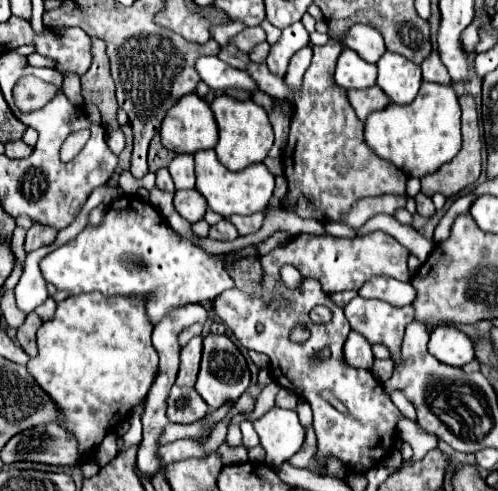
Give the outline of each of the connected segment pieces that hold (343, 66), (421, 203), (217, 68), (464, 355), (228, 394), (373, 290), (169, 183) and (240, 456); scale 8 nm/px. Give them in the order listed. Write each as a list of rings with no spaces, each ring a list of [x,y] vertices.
[[[343,50],[337,60],[335,82],[349,90],[349,88],[369,88],[377,80],[377,66],[365,62],[355,54],[355,50]]]
[[[421,192],[415,196],[415,202],[417,202],[417,212],[421,214],[421,216],[433,216],[435,214],[435,206],[433,206],[433,202],[431,202],[431,198],[429,196],[423,196]]]
[[[201,56],[195,62],[197,74],[201,80],[211,88],[211,90],[227,90],[227,88],[243,88],[243,90],[253,90],[257,84],[251,80],[251,76],[243,70],[235,70],[229,64],[223,64],[217,56]]]
[[[437,326],[431,332],[429,352],[449,366],[465,366],[475,358],[471,338],[455,326]]]
[[[209,334],[203,338],[203,358],[201,358],[201,370],[197,376],[195,390],[209,404],[211,410],[217,410],[229,400],[235,402],[249,388],[249,380],[251,376],[249,376],[249,368],[243,354],[235,348],[235,344],[225,334],[221,336]]]
[[[375,276],[359,290],[361,298],[377,298],[391,306],[407,306],[415,300],[415,288],[411,282],[399,282],[391,276]]]
[[[159,168],[155,174],[157,174],[157,188],[169,190],[169,192],[175,190],[175,188],[173,188],[173,180],[171,180],[171,174],[169,174],[167,168]]]
[[[221,444],[219,452],[221,452],[221,458],[223,458],[223,464],[243,464],[243,462],[247,462],[247,450],[243,446],[229,448],[227,444]]]

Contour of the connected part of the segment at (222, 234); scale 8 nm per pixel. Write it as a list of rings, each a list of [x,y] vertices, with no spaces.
[[[221,220],[213,228],[209,228],[209,236],[213,240],[235,240],[239,234],[237,234],[237,228],[229,220]]]

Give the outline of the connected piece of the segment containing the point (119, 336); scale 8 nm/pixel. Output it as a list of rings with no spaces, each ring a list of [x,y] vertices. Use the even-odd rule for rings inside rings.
[[[99,292],[69,296],[67,300],[57,302],[53,320],[43,322],[37,332],[39,354],[27,362],[27,370],[57,406],[59,426],[77,438],[79,462],[91,448],[95,450],[109,432],[113,432],[123,414],[127,418],[127,412],[145,400],[157,374],[157,352],[151,344],[153,324],[145,310],[147,302],[149,296],[103,296]]]

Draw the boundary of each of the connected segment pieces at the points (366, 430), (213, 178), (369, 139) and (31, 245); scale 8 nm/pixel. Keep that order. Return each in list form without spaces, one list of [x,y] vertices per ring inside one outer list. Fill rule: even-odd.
[[[303,278],[303,284],[299,288],[287,288],[283,282],[277,282],[275,290],[271,292],[269,304],[265,304],[263,300],[265,294],[267,294],[267,288],[263,280],[253,284],[249,290],[231,288],[219,294],[211,302],[211,312],[233,332],[233,336],[245,348],[251,348],[253,344],[253,350],[263,352],[271,358],[273,380],[279,386],[293,390],[297,396],[301,396],[311,404],[313,428],[317,434],[317,448],[319,448],[321,462],[325,462],[325,458],[331,454],[339,458],[345,466],[349,466],[349,472],[361,472],[361,474],[367,472],[393,450],[395,432],[397,432],[395,428],[401,412],[385,394],[381,382],[377,382],[369,370],[353,368],[345,362],[343,344],[351,328],[347,324],[347,318],[343,316],[343,308],[339,308],[321,290],[321,284],[315,278]],[[317,304],[331,308],[333,320],[329,324],[311,322],[309,312]],[[297,322],[305,322],[313,334],[305,344],[293,344],[289,340],[289,332]],[[257,324],[263,326],[263,332],[257,332]],[[255,344],[263,344],[263,346],[255,348]],[[323,348],[331,350],[329,360],[315,358],[315,354]],[[323,388],[329,388],[345,404],[347,414],[335,410],[319,396]]]
[[[215,150],[195,152],[195,174],[197,174],[197,190],[205,196],[209,208],[221,214],[223,218],[229,218],[233,214],[247,216],[247,214],[265,210],[275,188],[275,178],[265,164],[253,164],[253,166],[247,166],[245,170],[231,172],[217,160]]]
[[[423,82],[417,98],[411,104],[389,104],[383,110],[371,112],[365,120],[365,142],[383,160],[393,162],[407,176],[423,178],[435,172],[441,164],[455,158],[461,146],[461,110],[451,84]]]
[[[33,224],[27,230],[27,240],[25,240],[25,250],[37,250],[41,246],[51,244],[57,238],[57,230],[41,224]]]

